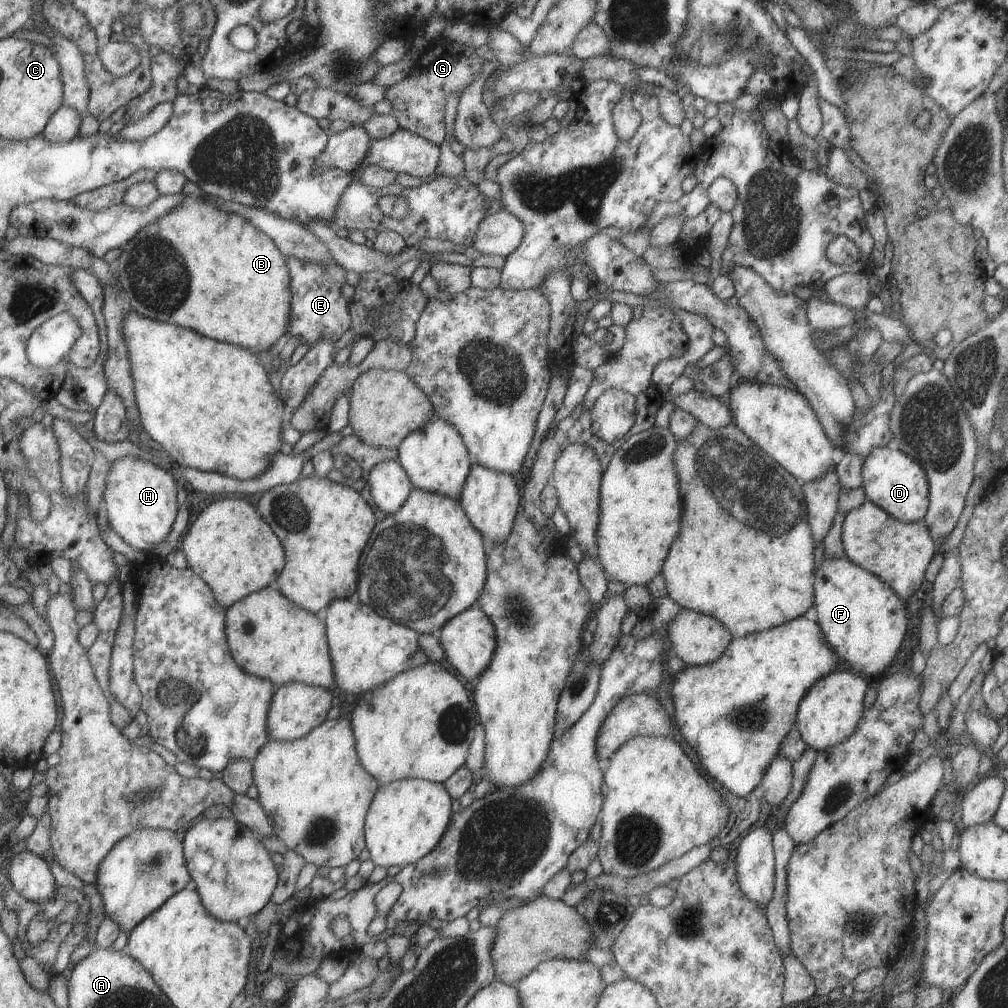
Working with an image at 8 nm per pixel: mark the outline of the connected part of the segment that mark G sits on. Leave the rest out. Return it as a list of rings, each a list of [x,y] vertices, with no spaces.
[[[438,36],[429,42],[424,53],[414,63],[414,68],[386,89],[384,99],[388,99],[392,105],[391,113],[400,127],[440,146],[446,138],[446,98],[451,93],[464,92],[481,74],[484,62],[474,47]]]

